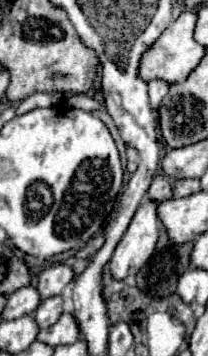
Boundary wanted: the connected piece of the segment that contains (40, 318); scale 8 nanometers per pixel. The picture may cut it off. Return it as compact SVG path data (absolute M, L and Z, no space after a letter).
M59 295L41 301L41 305L35 311L35 321L41 329L51 327L51 325L57 323L57 319L61 317L61 303L63 303L63 299Z

